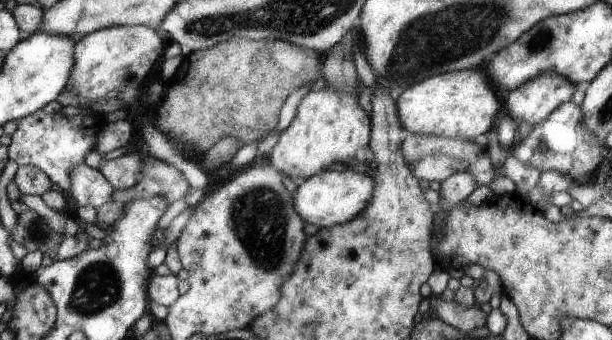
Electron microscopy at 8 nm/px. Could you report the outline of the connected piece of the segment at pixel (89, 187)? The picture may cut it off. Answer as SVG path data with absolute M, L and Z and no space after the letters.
M78 165L72 175L74 184L72 190L78 204L91 205L96 209L112 198L115 190L105 175L88 165Z

